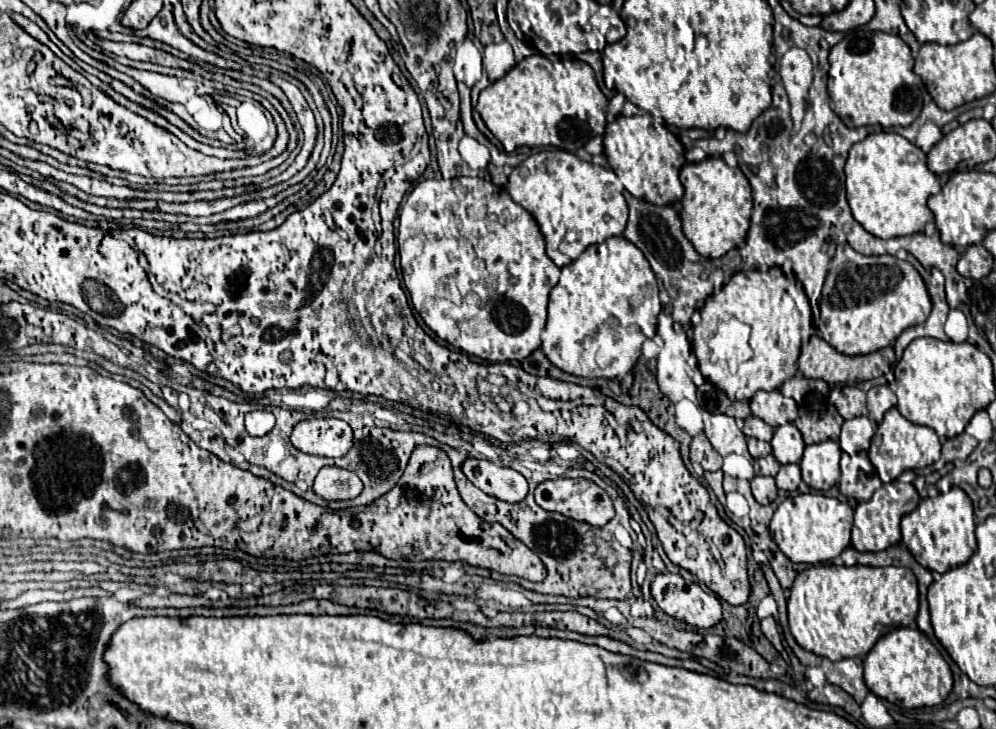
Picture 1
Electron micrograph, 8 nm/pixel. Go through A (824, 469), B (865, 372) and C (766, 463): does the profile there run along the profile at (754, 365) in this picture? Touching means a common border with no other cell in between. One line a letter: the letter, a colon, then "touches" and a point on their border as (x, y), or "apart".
A: apart
B: touches (801, 351)
C: apart

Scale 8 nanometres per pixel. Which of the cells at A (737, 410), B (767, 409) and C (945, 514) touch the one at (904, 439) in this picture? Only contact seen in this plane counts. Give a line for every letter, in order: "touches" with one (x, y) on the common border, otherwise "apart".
A: apart
B: apart
C: apart

